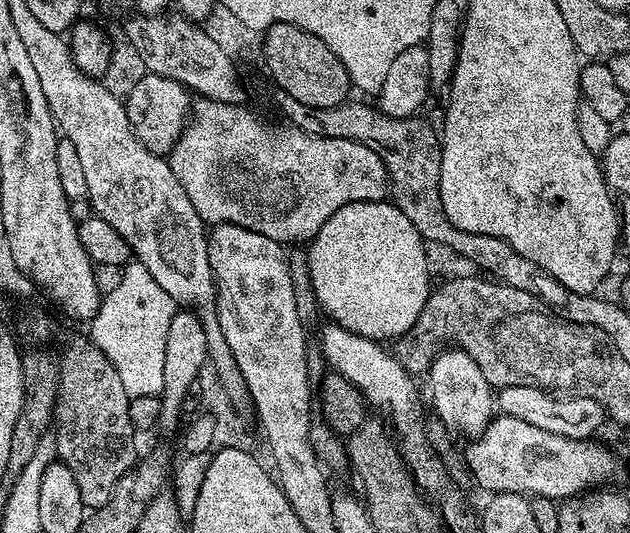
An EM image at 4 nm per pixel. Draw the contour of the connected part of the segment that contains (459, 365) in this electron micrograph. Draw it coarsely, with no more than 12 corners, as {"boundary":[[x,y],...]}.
{"boundary":[[445,347],[426,373],[439,423],[467,438],[494,419],[478,362]]}

